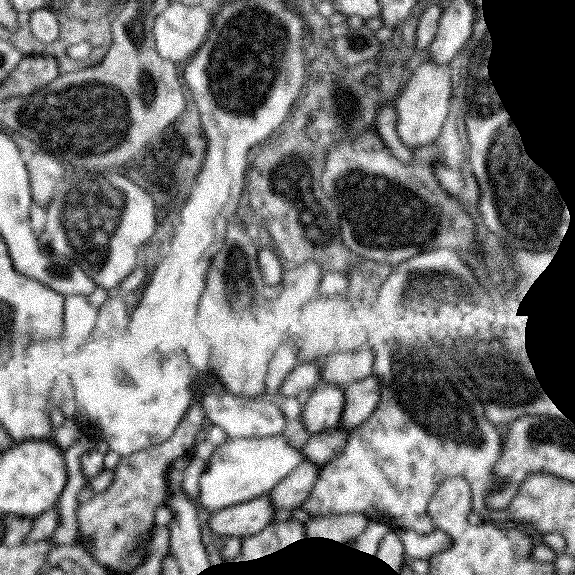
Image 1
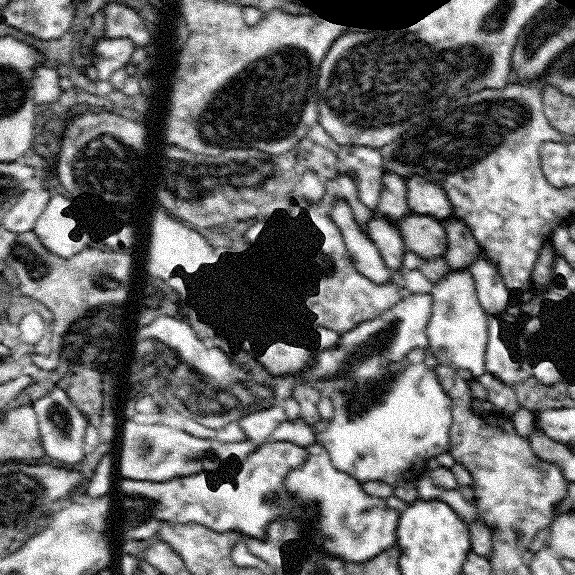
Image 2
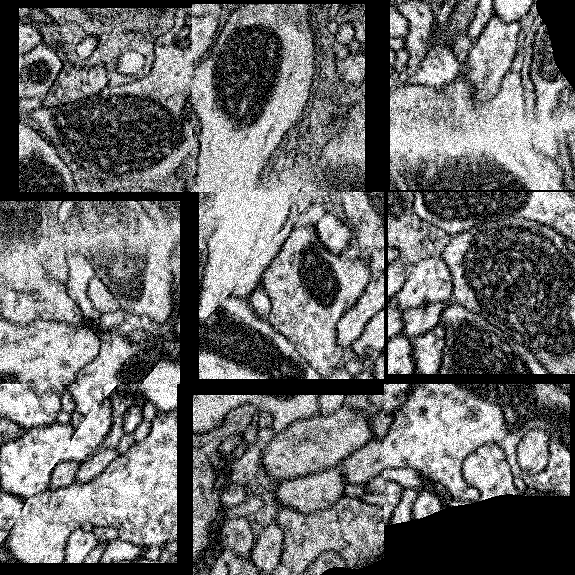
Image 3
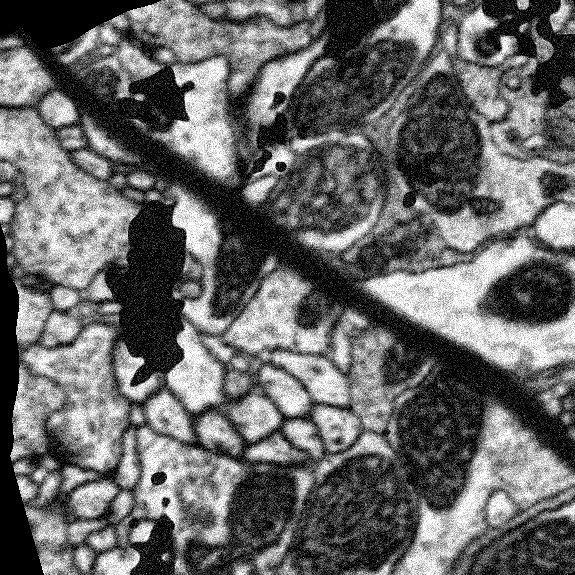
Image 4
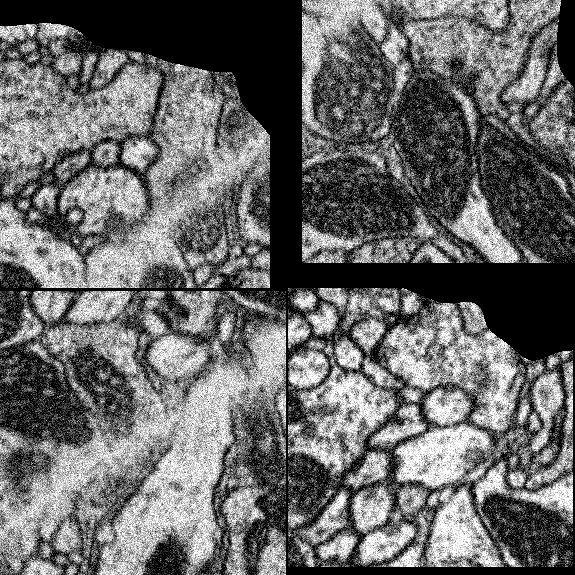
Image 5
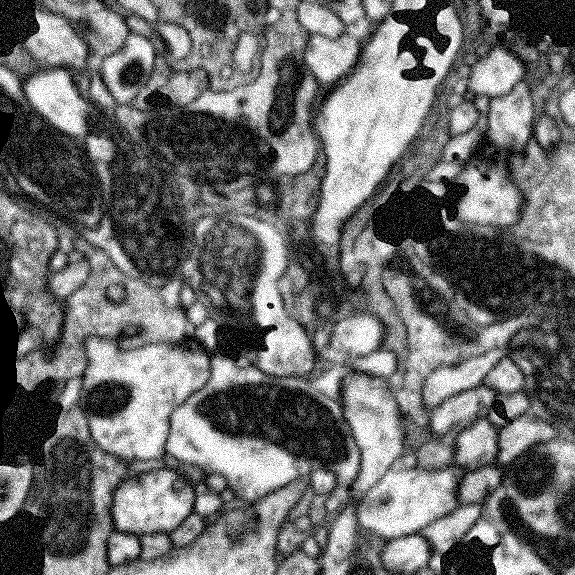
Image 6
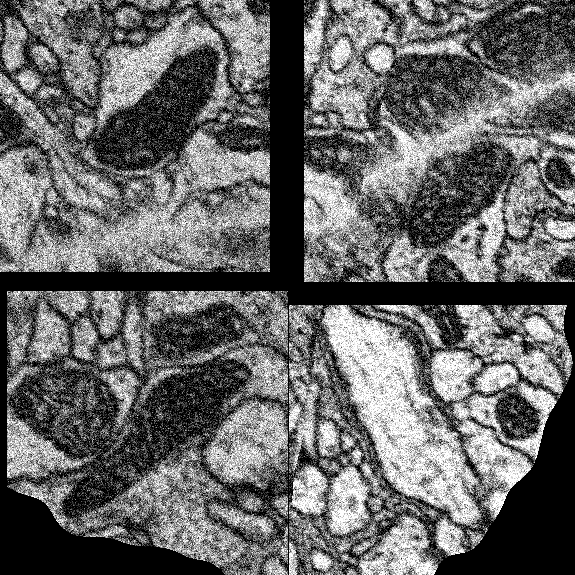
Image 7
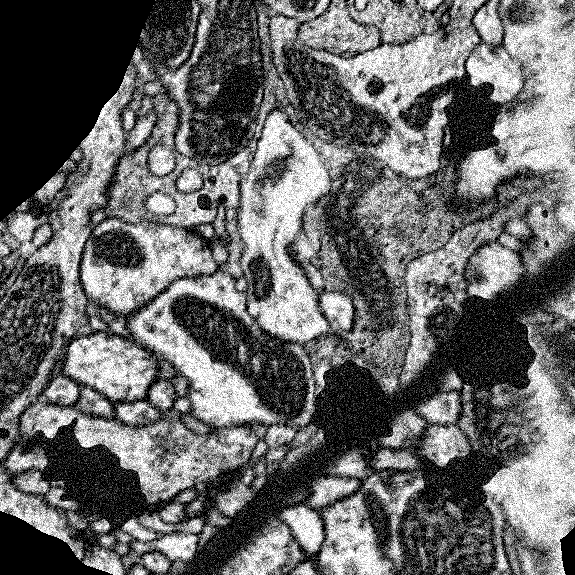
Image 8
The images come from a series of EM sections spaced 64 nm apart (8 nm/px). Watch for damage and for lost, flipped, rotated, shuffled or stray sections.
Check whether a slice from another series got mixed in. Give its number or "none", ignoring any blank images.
none

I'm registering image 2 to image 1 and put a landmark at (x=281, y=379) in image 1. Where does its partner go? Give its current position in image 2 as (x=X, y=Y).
(x=384, y=273)

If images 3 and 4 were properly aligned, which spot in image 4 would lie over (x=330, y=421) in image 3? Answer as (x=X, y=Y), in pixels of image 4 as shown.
(x=201, y=357)

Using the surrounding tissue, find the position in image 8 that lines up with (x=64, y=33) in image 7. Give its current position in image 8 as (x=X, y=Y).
(x=181, y=460)

